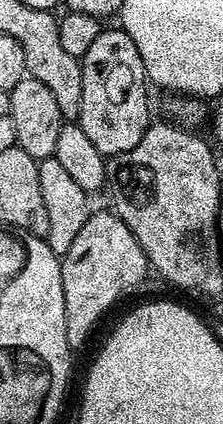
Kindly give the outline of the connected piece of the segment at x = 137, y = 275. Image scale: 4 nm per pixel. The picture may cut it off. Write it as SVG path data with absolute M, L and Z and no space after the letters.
M114 210L99 211L88 214L85 225L81 225L81 233L77 233L73 245L69 245L69 253L61 256L63 268L61 269L61 281L65 289L65 337L73 349L79 349L87 343L91 330L99 323L99 318L118 301L122 295L135 291L143 283L147 271L149 275L149 264L137 237L121 221Z

